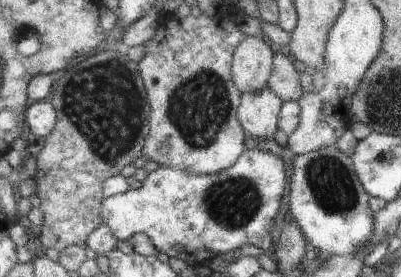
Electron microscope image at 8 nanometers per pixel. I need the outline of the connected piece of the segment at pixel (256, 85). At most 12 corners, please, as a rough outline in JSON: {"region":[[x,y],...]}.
{"region":[[247,35],[234,50],[233,84],[268,86],[274,47]]}

